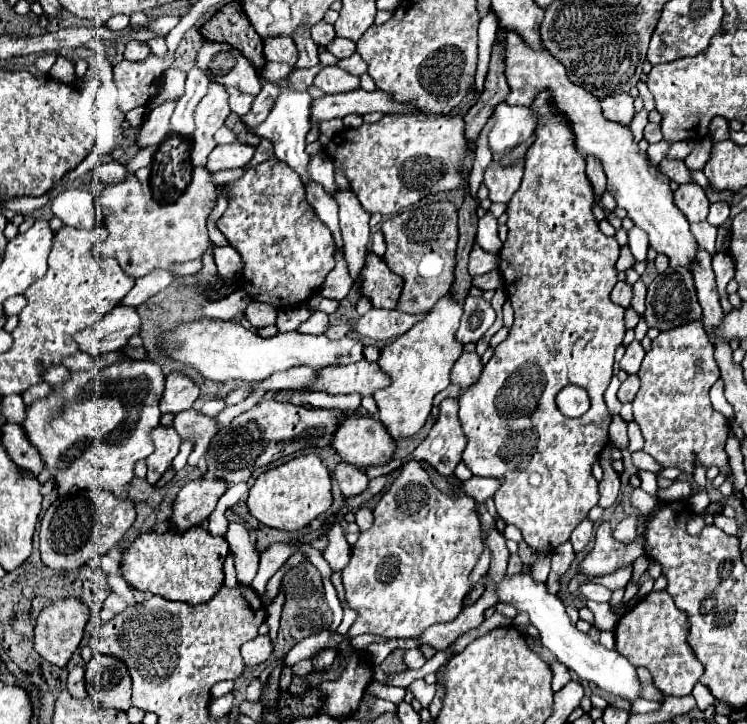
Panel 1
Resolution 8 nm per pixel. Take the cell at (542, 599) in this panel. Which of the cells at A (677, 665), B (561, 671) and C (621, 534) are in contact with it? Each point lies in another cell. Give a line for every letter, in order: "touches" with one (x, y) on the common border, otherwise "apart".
A: touches (626, 657)
B: touches (564, 664)
C: apart

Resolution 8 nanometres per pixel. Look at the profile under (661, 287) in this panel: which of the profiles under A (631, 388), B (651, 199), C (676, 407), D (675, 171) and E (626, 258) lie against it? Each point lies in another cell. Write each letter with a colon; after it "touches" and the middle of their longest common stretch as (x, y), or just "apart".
A: apart
B: touches (679, 266)
C: touches (680, 325)
D: apart
E: apart

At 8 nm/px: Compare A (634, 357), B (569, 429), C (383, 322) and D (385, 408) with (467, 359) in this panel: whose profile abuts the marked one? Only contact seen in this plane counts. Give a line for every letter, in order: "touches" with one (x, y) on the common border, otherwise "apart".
A: apart
B: touches (477, 380)
C: apart
D: touches (452, 367)

